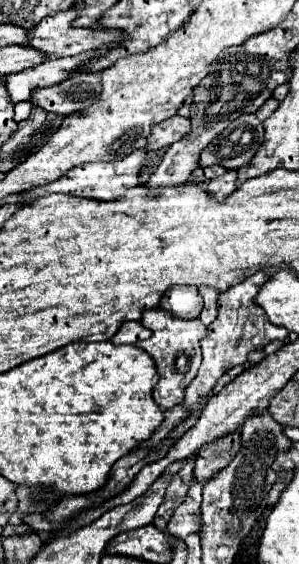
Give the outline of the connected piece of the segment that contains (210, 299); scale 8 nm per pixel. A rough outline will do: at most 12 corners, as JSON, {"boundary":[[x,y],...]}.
{"boundary":[[199,287],[203,311],[197,319],[211,325],[217,317],[217,295],[211,287]]}

